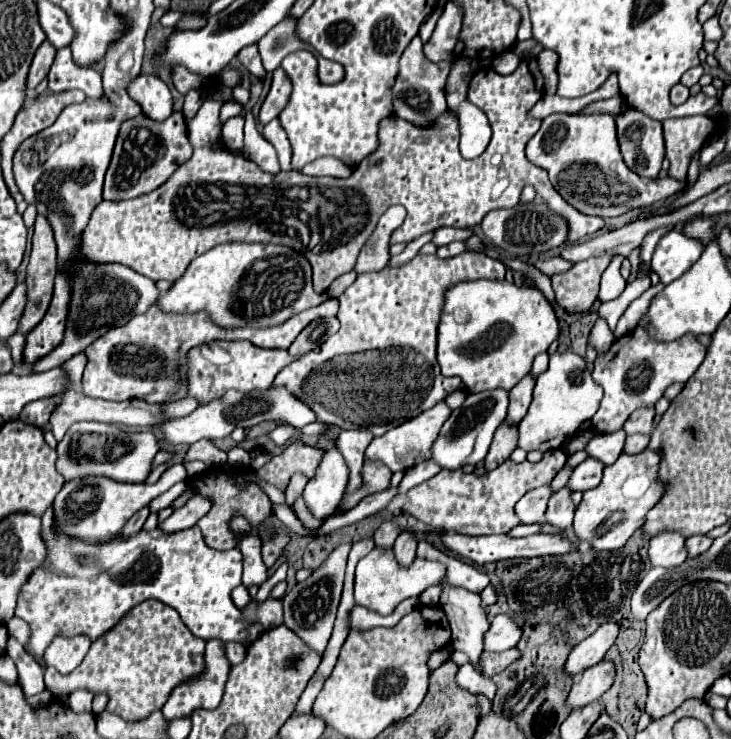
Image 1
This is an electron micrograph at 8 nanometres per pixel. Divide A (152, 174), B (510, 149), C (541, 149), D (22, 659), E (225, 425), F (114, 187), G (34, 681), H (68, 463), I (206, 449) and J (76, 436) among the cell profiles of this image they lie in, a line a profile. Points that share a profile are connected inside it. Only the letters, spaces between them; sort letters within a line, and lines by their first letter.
A F
B
C
D G
E
H J
I

